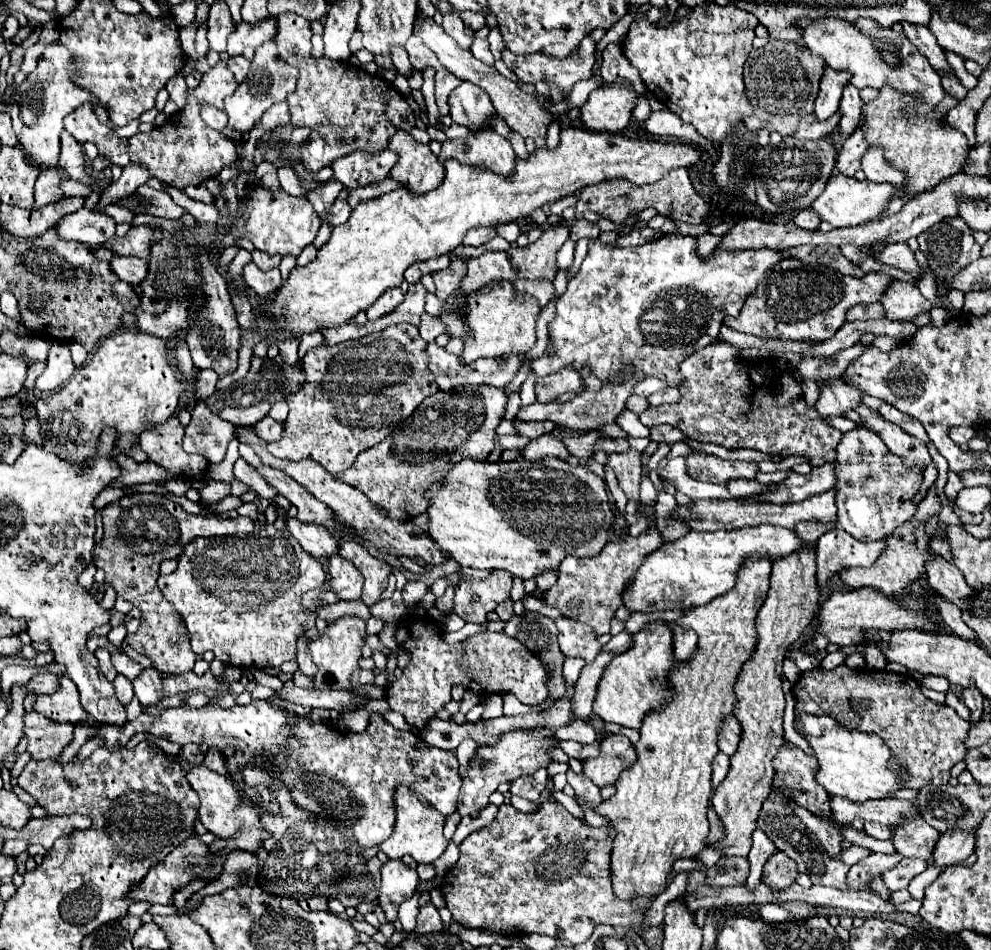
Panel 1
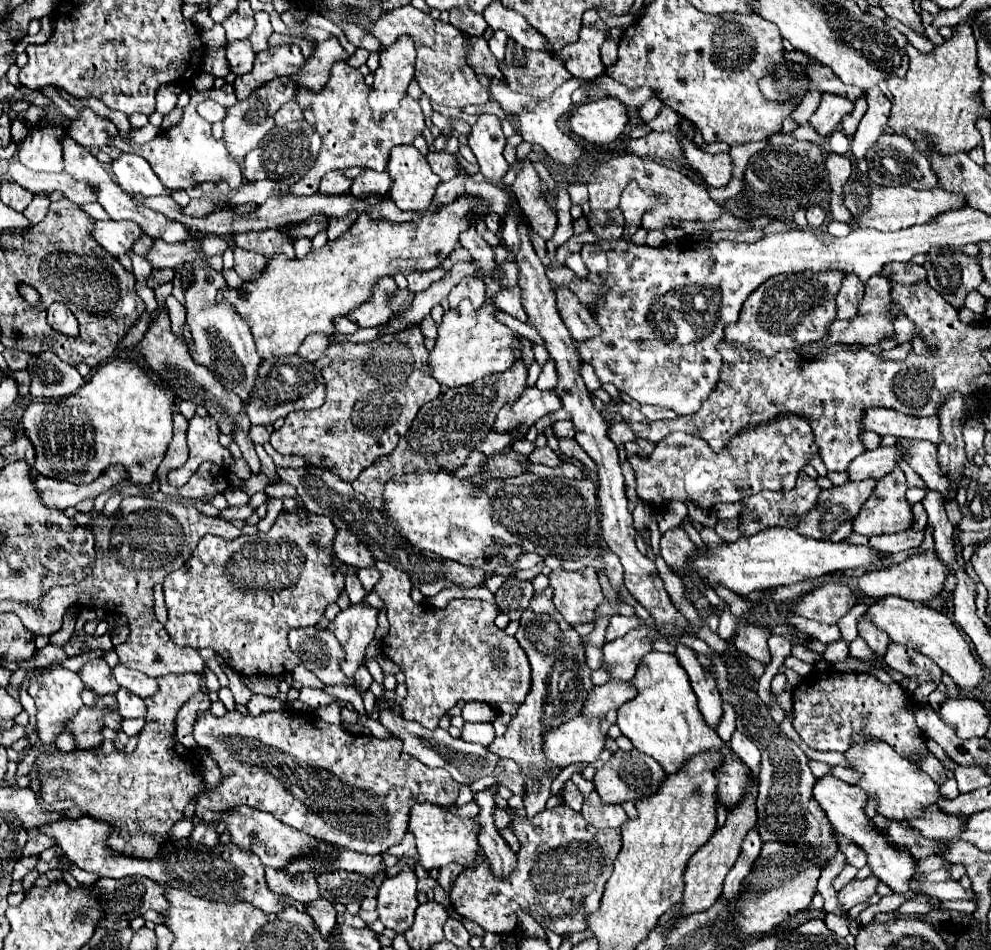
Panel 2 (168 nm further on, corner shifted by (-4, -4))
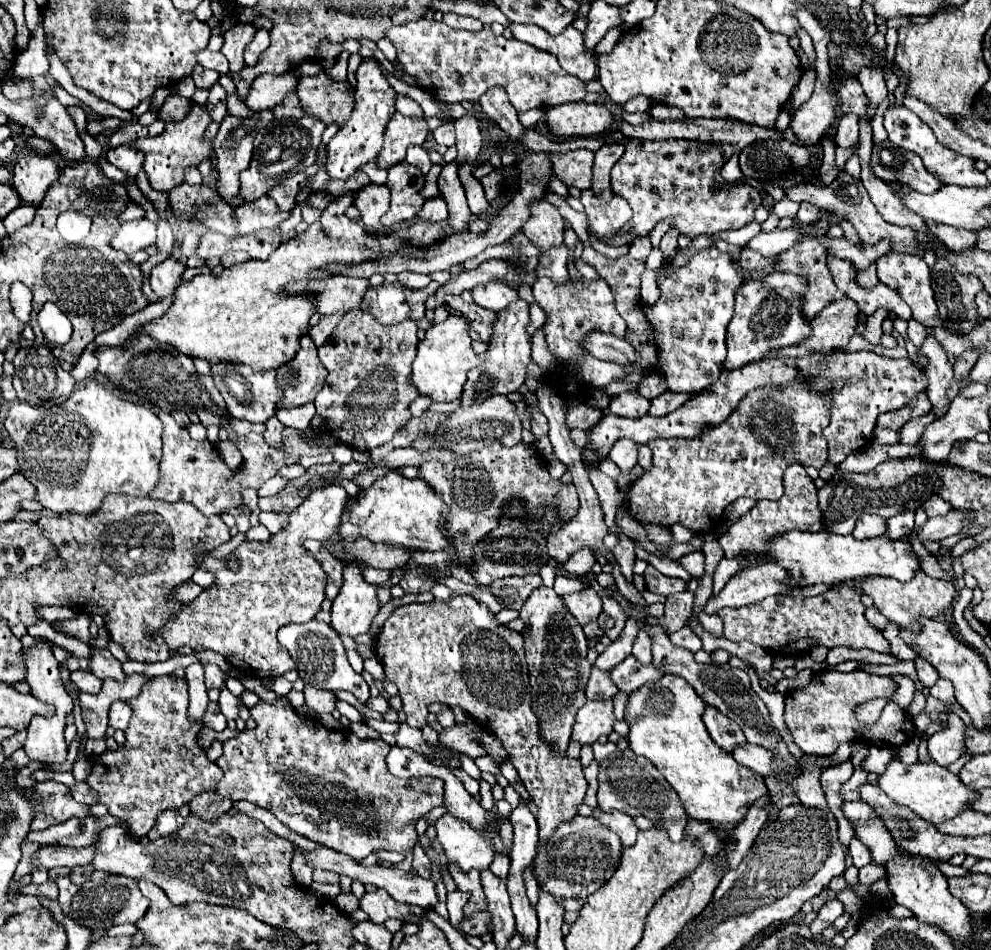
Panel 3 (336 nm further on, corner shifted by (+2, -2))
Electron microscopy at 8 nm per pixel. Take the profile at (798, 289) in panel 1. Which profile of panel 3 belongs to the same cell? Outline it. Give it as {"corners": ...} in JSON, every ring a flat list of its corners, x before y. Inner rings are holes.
{"corners":[[772,273,764,281,746,281,736,291,734,315,728,323,726,347,728,355,722,363,724,369,740,369,746,363,760,361,768,351,800,343,810,335,810,325,800,315,802,295,806,281,792,273]]}

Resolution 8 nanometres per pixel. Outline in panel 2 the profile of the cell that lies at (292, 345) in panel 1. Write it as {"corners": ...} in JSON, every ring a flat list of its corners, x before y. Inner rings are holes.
{"corners":[[316,333,316,335,306,337,306,341,298,349,298,355,302,355,306,361,314,363,326,351,328,345,330,345,330,337,324,337,322,333]]}

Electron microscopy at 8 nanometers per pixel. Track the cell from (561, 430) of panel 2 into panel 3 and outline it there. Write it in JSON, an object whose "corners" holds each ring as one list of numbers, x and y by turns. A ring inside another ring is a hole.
{"corners":[[578,403,578,405,572,405,568,407,568,425,572,429,584,429,588,431,590,427,594,427,606,413,602,409,596,409,588,403]]}

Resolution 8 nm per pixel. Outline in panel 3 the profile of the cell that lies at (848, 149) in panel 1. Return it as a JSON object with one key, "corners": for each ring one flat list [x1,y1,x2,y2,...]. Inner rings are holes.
{"corners":[[862,67,862,71,856,75,866,97,870,99,870,109,866,119,872,119,872,113,880,105,880,101,888,95,886,81,884,81,884,67]]}

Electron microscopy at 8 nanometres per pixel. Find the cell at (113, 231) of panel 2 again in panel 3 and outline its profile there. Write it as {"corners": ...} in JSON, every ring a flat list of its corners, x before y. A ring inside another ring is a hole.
{"corners":[[148,219,122,223,116,237,112,239,112,247,124,251,126,255,138,253,148,245,154,245,154,223]]}

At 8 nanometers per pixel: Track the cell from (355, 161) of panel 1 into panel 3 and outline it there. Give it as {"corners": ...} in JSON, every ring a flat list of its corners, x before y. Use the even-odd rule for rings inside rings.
{"corners":[[366,185,356,193,356,209,360,211,360,221,362,225,370,231,370,233,378,233,380,231,380,217,388,211,388,203,390,203,390,191,388,187,380,187,380,185]]}

